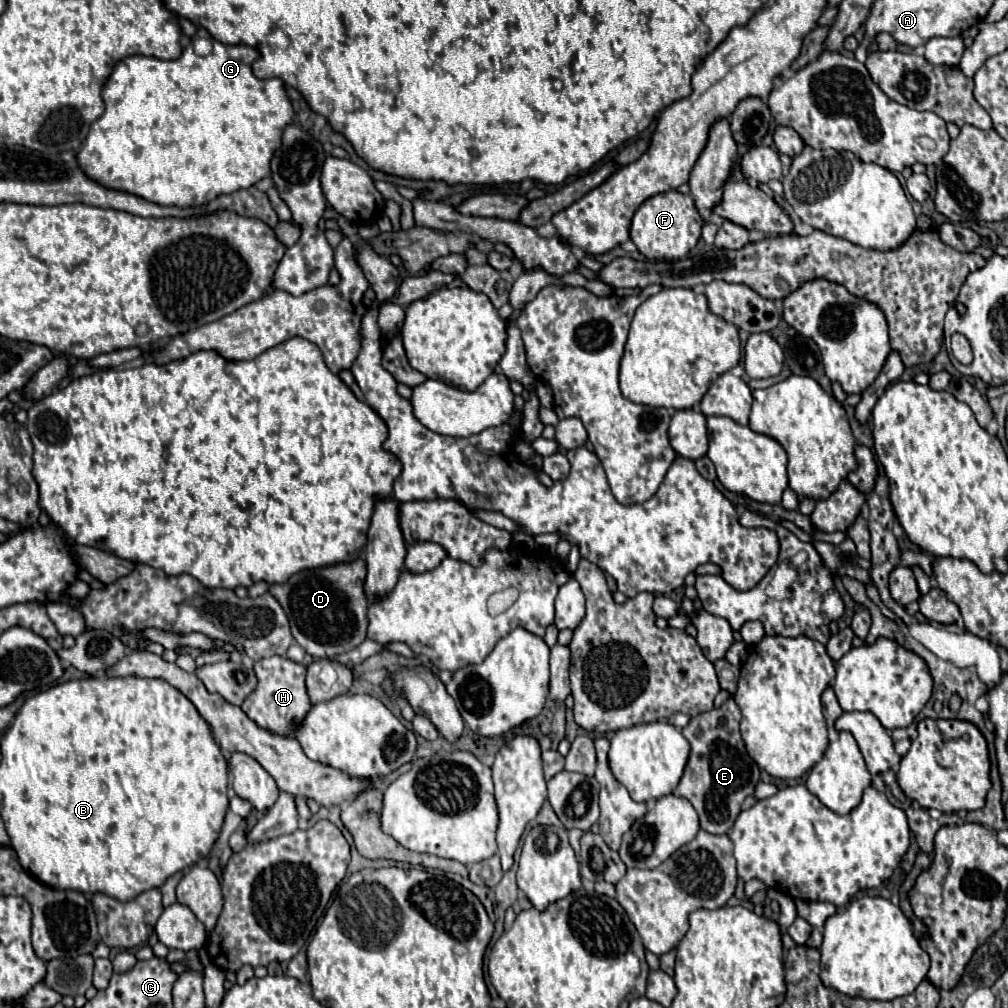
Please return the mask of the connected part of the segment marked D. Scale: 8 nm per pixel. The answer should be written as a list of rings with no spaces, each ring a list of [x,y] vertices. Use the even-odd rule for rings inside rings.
[[[356,557],[348,563],[306,569],[292,575],[286,583],[270,585],[270,593],[282,603],[292,627],[292,635],[300,647],[312,657],[336,657],[356,649],[366,639],[368,599],[364,593],[366,563]]]

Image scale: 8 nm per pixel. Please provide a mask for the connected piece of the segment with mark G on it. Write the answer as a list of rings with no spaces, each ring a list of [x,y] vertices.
[[[198,27],[196,35],[206,35],[206,39],[212,43],[212,53],[206,57],[200,57],[194,53],[194,49],[188,45],[182,55],[174,61],[162,61],[156,57],[144,57],[144,55],[130,55],[126,59],[122,59],[110,79],[106,81],[104,89],[102,89],[102,99],[106,105],[106,111],[100,119],[96,119],[90,125],[90,133],[86,137],[86,141],[82,143],[80,151],[78,151],[78,161],[80,167],[84,169],[84,173],[88,177],[92,177],[94,181],[110,187],[110,189],[120,189],[120,191],[128,191],[134,193],[146,201],[158,203],[158,205],[176,205],[176,207],[200,207],[206,205],[210,201],[214,201],[218,195],[224,193],[234,193],[238,189],[246,189],[256,185],[260,179],[270,177],[270,159],[274,155],[274,151],[278,149],[278,143],[282,143],[282,131],[286,129],[286,123],[294,121],[294,109],[292,103],[286,95],[284,89],[284,81],[282,79],[258,79],[252,73],[252,63],[260,57],[260,53],[254,47],[248,45],[224,45],[220,41],[216,41],[206,29]]]

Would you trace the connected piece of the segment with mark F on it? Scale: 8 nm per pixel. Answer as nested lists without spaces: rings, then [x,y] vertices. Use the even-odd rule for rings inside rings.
[[[666,191],[646,199],[634,213],[630,239],[638,251],[648,259],[682,259],[700,239],[702,217],[694,207],[690,195],[680,191]]]

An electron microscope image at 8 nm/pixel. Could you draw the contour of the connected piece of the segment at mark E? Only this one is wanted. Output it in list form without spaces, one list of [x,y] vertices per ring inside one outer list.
[[[730,697],[722,703],[722,707],[714,707],[702,715],[692,717],[682,729],[682,735],[690,743],[690,757],[674,795],[686,797],[700,815],[700,827],[714,835],[722,835],[732,829],[742,801],[754,793],[754,787],[760,781],[760,769],[750,759],[738,725],[740,709]]]

